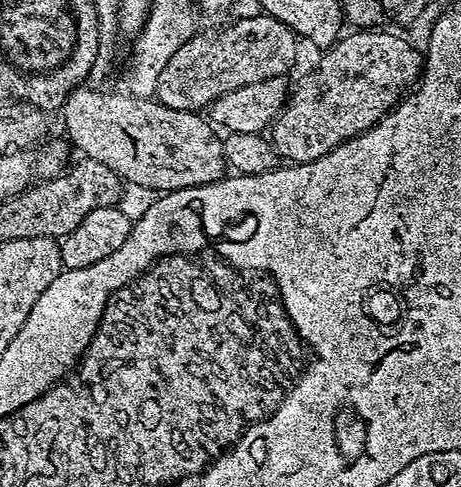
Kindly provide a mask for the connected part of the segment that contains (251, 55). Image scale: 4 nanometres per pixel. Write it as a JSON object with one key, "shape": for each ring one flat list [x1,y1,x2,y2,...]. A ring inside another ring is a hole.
{"shape":[[260,16,245,17,214,37,190,37,159,75,156,100,172,109,201,111,225,92,288,74,297,57,298,38,276,17]]}

